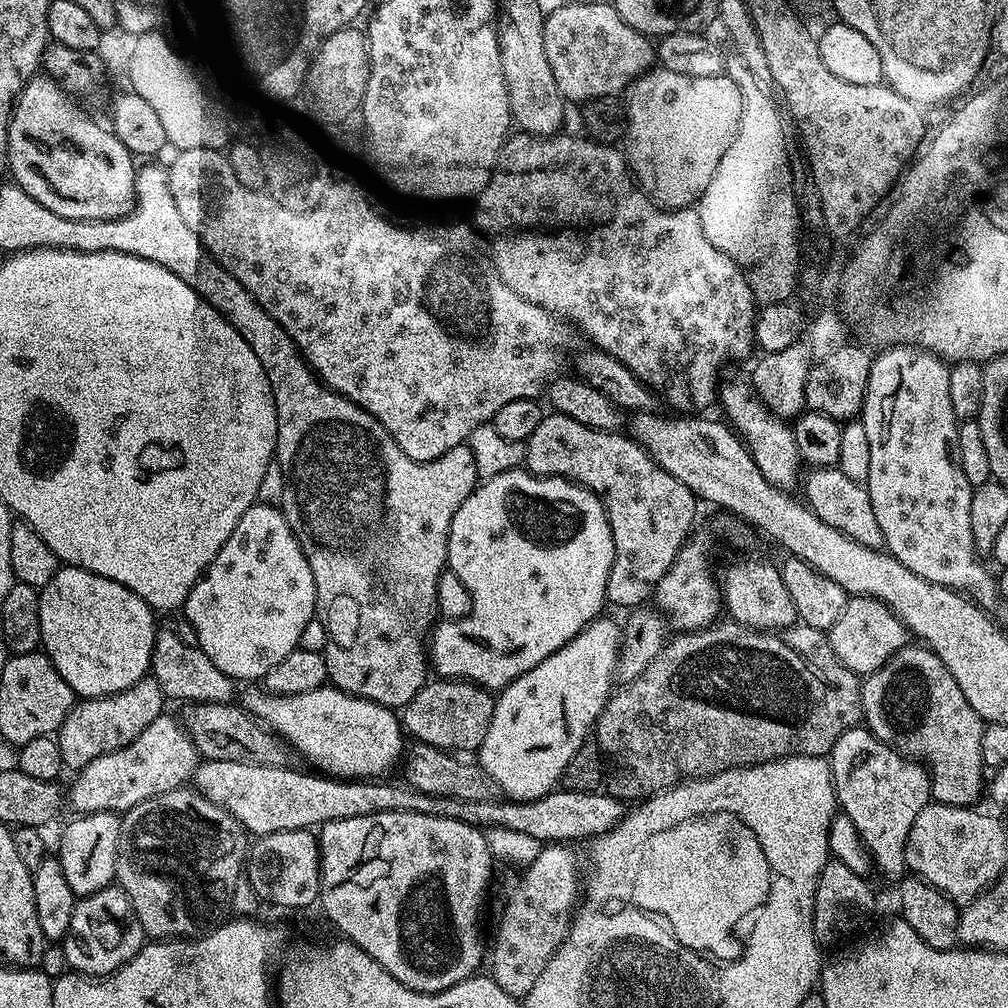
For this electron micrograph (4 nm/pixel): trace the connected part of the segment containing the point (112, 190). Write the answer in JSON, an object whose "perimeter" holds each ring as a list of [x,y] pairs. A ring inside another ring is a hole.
{"perimeter":[[[37,75],[24,85],[24,89],[21,90],[20,95],[16,98],[16,103],[12,106],[12,117],[8,123],[7,171],[9,173],[12,172],[11,179],[34,202],[38,202],[46,210],[58,214],[58,218],[66,218],[67,220],[120,220],[123,216],[129,216],[132,213],[132,208],[136,205],[136,173],[138,168],[137,165],[132,165],[132,162],[134,162],[133,153],[104,124],[103,128],[102,125],[88,120],[87,116],[79,112],[68,100],[71,100],[69,93],[65,92],[63,88],[58,86],[57,81],[49,78],[47,75]]]}

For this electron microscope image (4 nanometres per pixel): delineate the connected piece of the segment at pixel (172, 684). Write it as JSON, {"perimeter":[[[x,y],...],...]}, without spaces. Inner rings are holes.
{"perimeter":[[[157,631],[150,676],[158,682],[158,686],[162,686],[164,695],[169,701],[184,700],[185,705],[226,704],[233,699],[232,677],[222,674],[222,670],[218,670],[218,666],[214,666],[210,658],[206,658],[200,647],[192,642],[187,644],[176,632]]]}

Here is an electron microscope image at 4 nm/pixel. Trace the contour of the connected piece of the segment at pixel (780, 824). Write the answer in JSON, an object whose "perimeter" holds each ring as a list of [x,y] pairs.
{"perimeter":[[[786,756],[766,764],[750,764],[755,786],[752,809],[754,832],[760,836],[760,852],[829,852],[826,826],[832,825],[830,812],[838,812],[832,765],[822,756]]]}

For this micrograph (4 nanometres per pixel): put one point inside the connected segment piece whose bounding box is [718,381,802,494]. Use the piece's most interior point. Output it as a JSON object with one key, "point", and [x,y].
{"point":[771,443]}

